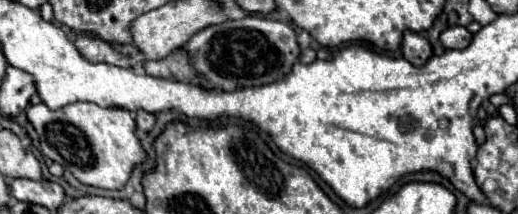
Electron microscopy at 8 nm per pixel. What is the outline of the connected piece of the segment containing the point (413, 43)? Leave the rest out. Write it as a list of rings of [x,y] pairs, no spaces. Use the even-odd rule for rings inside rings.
[[[406,31],[404,41],[402,41],[402,55],[414,67],[422,67],[432,57],[432,47],[426,37],[412,33],[412,31]]]

